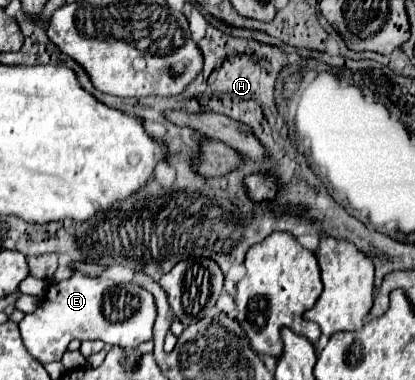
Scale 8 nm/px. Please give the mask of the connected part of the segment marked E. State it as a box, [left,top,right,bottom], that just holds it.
[20,272,156,362]

